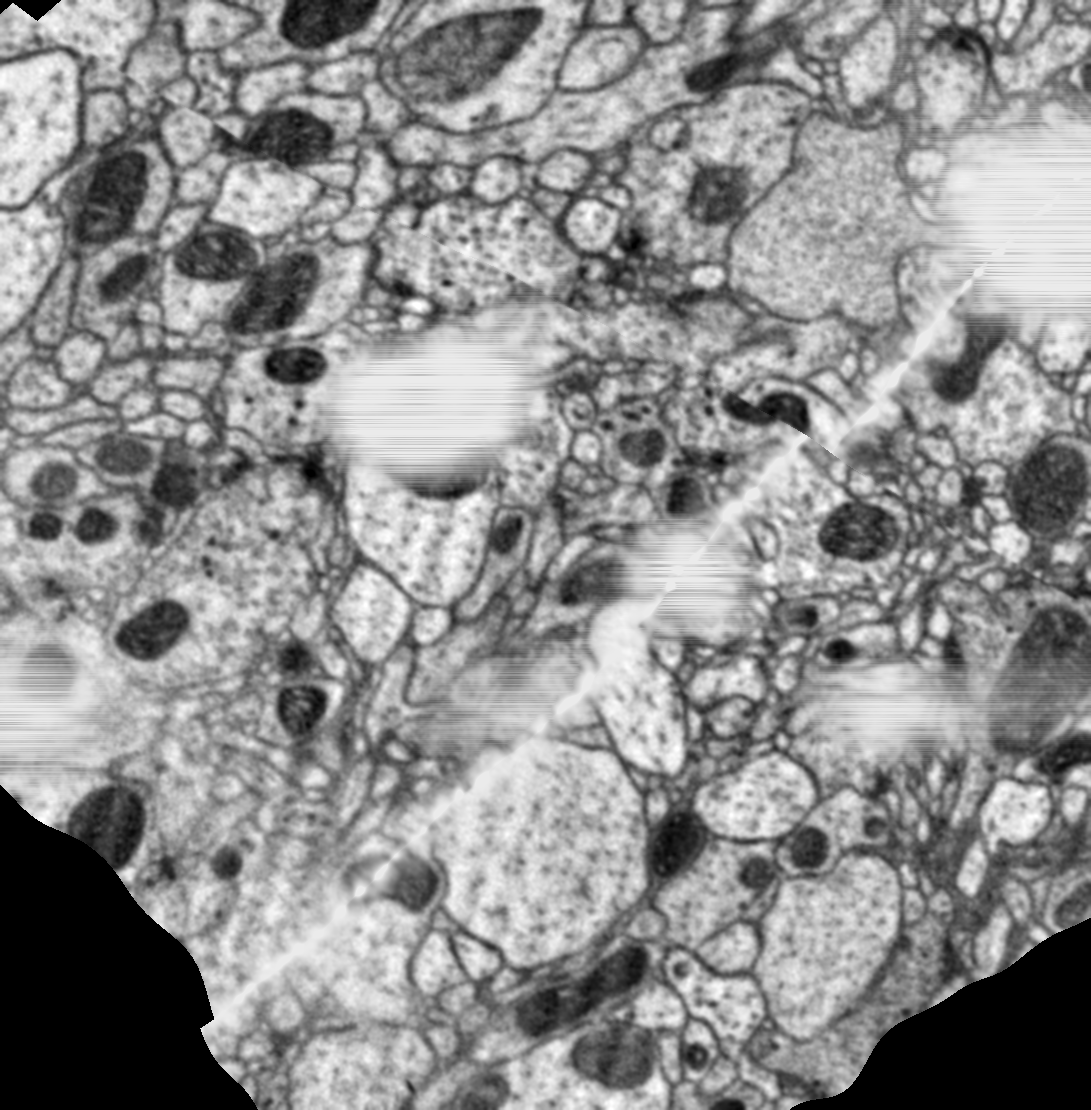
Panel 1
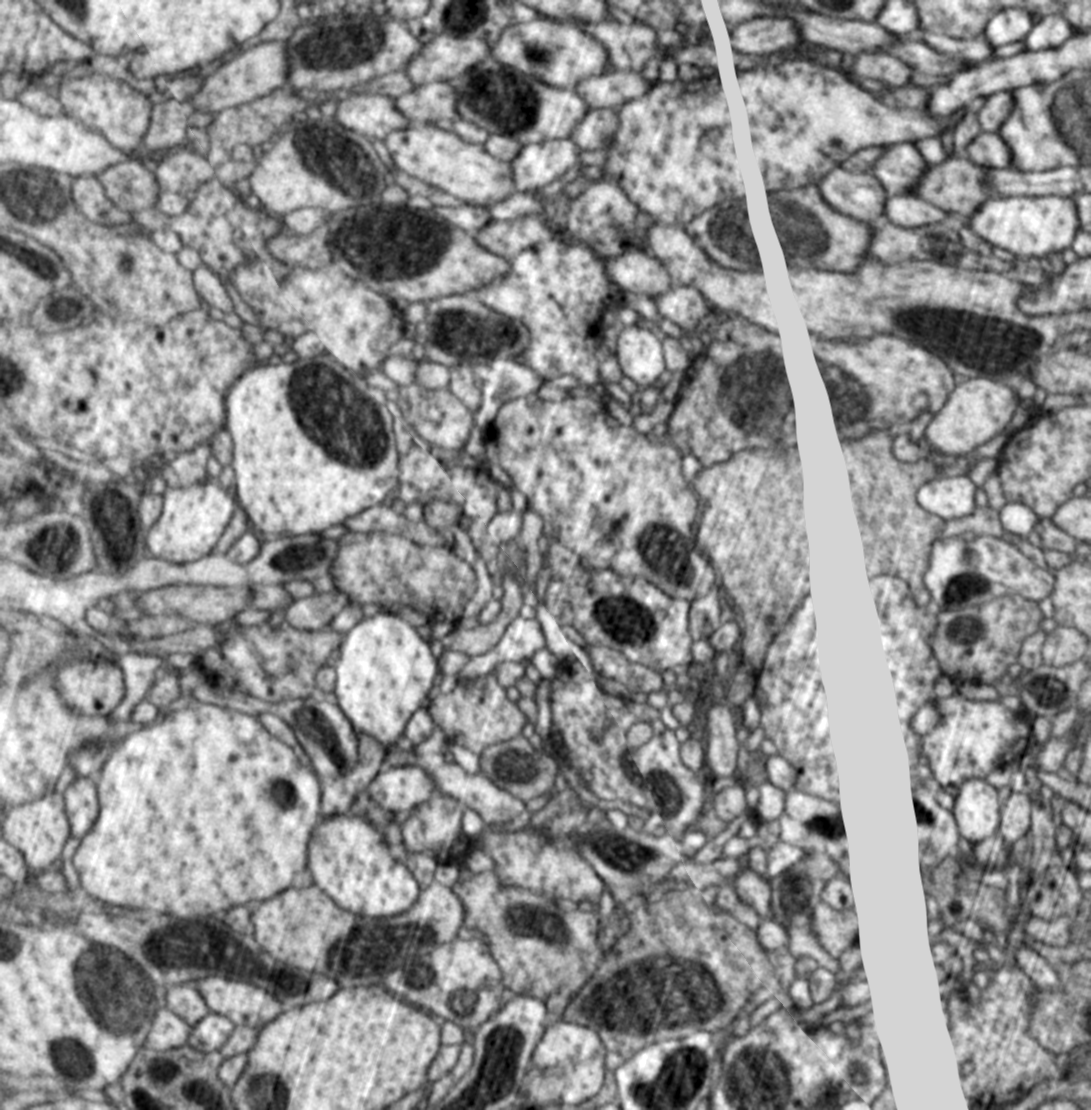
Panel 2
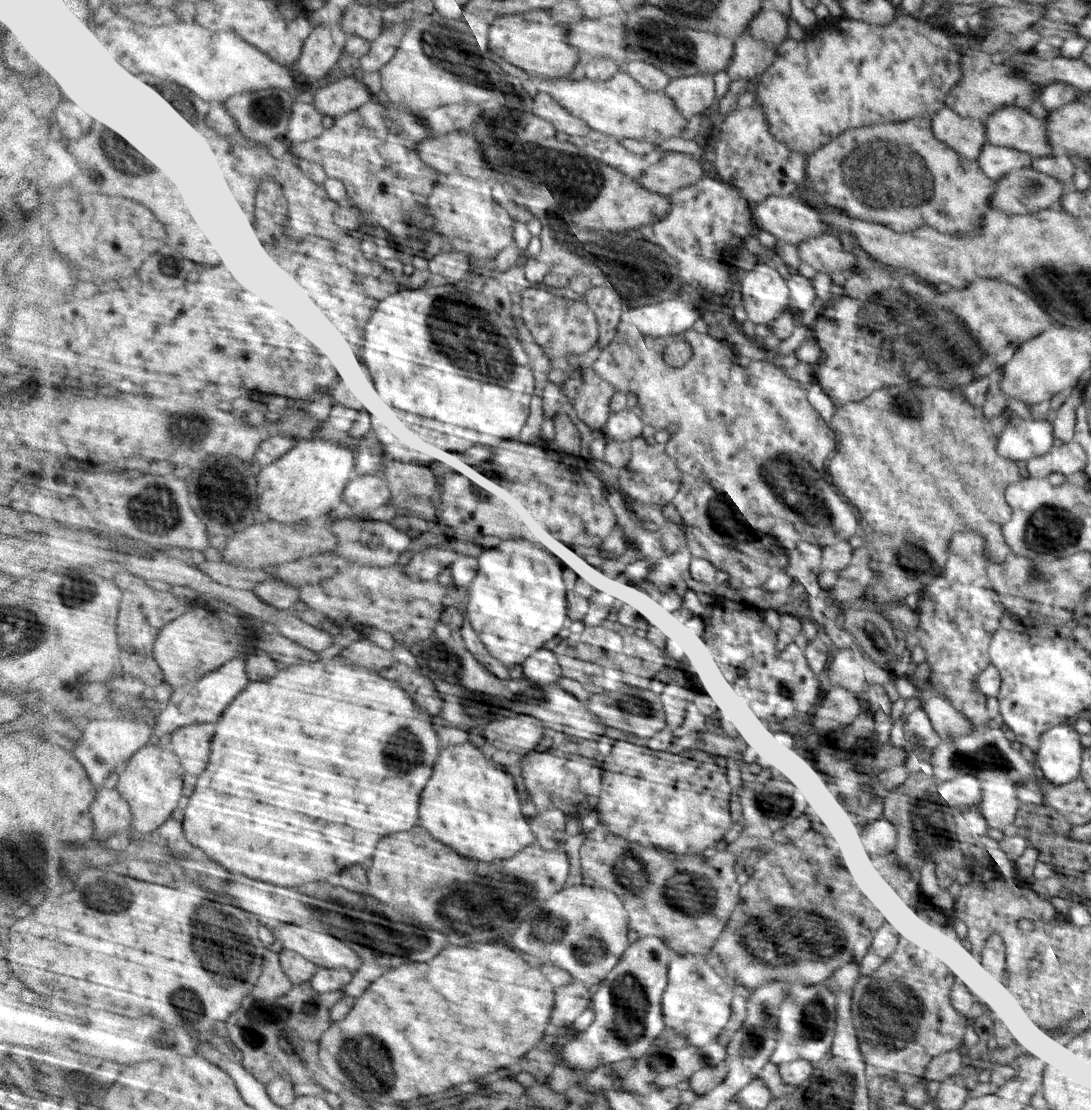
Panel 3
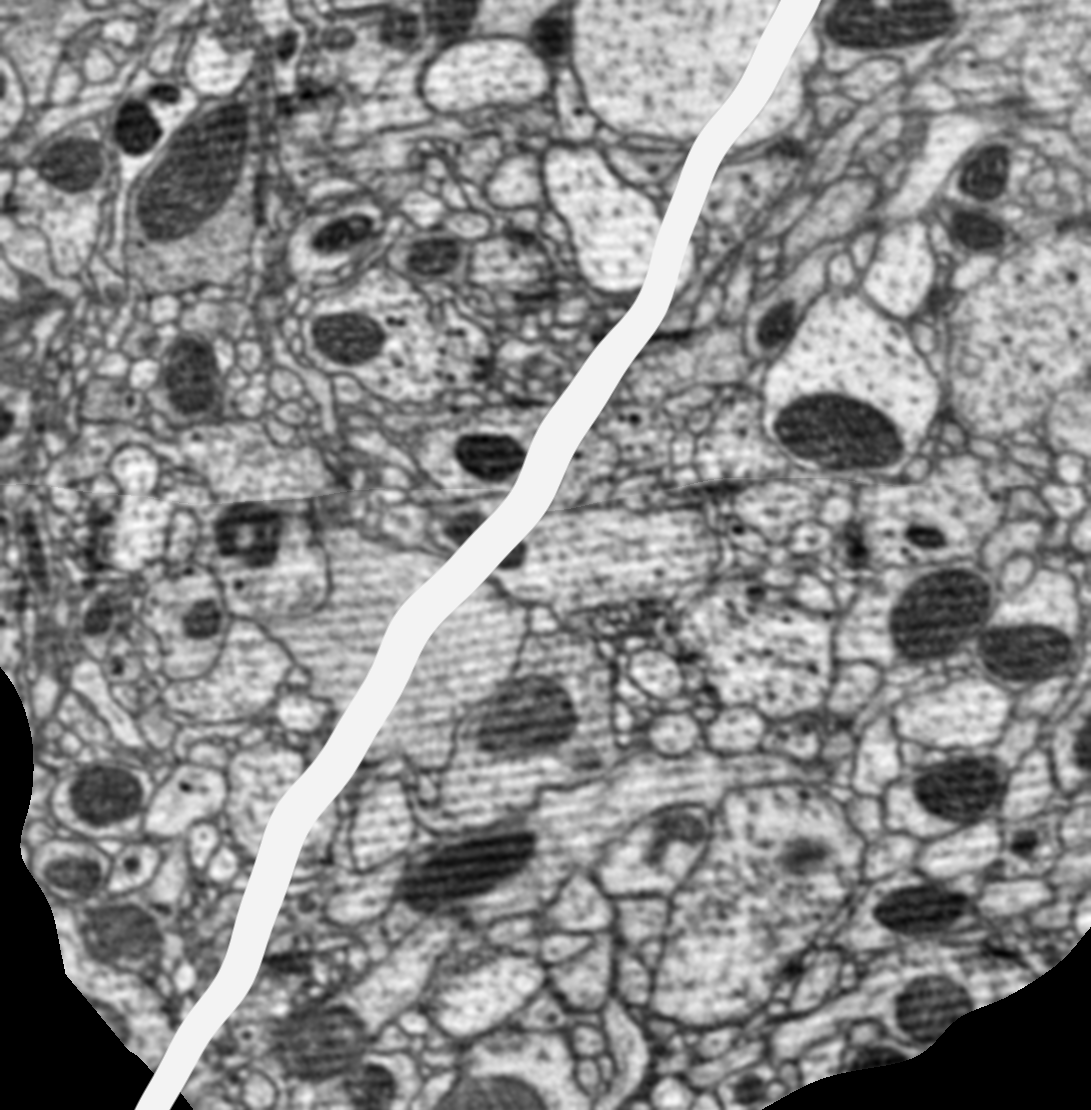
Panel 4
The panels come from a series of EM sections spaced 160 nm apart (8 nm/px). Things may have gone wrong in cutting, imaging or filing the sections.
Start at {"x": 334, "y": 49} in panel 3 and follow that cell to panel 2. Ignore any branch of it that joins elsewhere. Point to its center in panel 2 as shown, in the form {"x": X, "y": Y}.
{"x": 170, "y": 120}

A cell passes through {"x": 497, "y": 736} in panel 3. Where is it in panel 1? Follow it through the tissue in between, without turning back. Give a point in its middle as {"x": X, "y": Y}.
{"x": 746, "y": 676}

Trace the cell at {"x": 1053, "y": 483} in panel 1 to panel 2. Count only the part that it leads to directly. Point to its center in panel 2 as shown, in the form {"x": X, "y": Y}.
{"x": 795, "y": 892}

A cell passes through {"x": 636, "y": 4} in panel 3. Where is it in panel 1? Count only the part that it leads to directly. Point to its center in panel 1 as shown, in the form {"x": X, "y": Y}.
{"x": 187, "y": 134}

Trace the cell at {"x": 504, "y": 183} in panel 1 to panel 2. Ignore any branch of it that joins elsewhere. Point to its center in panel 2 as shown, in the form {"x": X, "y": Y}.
{"x": 635, "y": 272}

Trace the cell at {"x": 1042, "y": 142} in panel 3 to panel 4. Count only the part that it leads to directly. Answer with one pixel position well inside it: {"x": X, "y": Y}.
{"x": 634, "y": 985}

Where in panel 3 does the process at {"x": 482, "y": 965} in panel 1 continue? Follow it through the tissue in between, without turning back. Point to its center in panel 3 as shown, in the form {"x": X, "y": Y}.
{"x": 191, "y": 744}

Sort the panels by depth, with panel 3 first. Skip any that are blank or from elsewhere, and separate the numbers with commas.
3, 2, 4, 1

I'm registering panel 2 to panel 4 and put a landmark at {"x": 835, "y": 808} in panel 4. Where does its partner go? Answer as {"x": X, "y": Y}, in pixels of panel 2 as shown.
{"x": 589, "y": 149}

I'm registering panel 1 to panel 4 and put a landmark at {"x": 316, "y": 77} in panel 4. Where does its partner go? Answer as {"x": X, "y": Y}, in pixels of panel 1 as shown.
{"x": 910, "y": 797}

